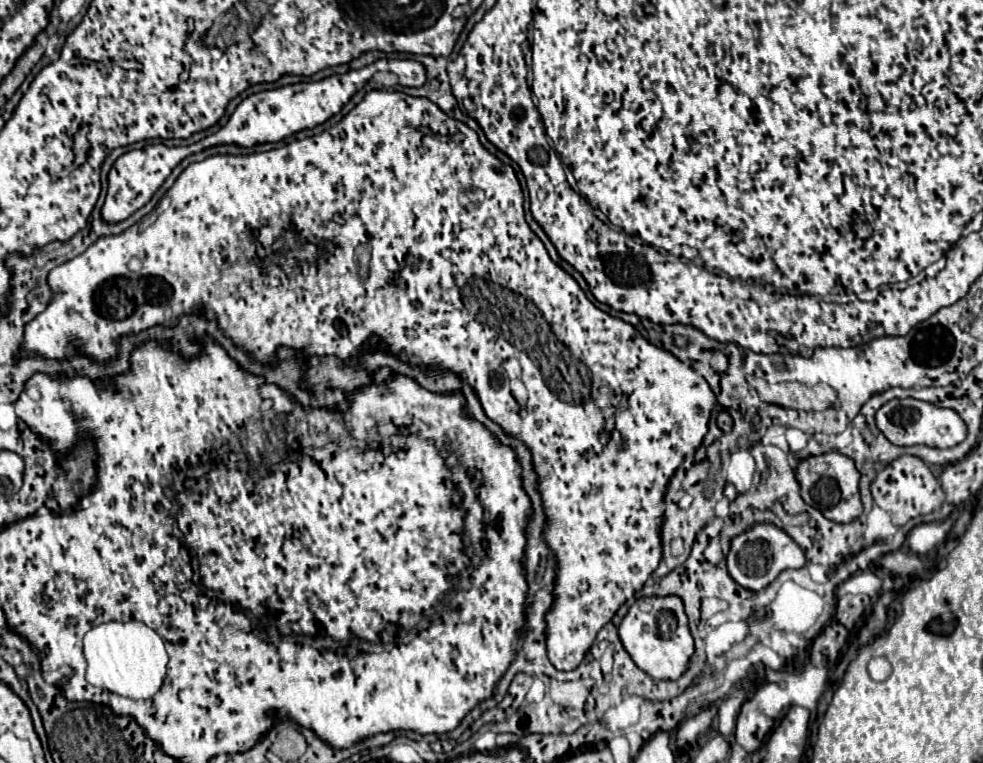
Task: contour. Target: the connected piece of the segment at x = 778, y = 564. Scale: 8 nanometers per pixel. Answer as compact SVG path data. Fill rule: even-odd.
M755 523L745 533L731 539L731 547L727 553L729 575L739 585L753 591L761 591L763 587L767 587L781 571L799 569L803 565L805 565L805 555L801 547L783 529L775 527L773 523Z

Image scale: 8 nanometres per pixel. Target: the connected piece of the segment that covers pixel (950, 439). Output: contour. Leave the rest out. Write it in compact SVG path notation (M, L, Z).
M891 399L877 411L877 427L893 445L931 445L931 447L953 447L967 435L967 427L961 417L943 407L935 407L927 401L917 399Z

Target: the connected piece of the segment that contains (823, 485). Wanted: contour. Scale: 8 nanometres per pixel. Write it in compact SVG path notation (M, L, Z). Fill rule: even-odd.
M829 451L823 455L811 455L797 461L795 477L801 485L801 497L807 505L819 509L827 519L837 523L849 523L863 511L859 499L859 471L853 459L841 455L839 451Z

